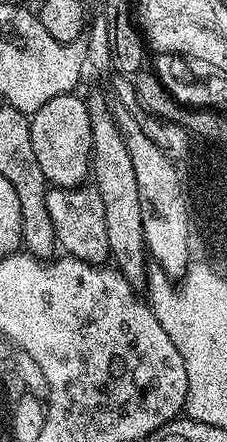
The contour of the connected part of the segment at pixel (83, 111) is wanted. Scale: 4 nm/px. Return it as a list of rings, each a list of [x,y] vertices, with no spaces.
[[[77,96],[53,97],[30,116],[33,153],[37,153],[37,165],[41,165],[41,173],[45,173],[51,187],[80,186],[92,166],[90,113],[88,104]]]

